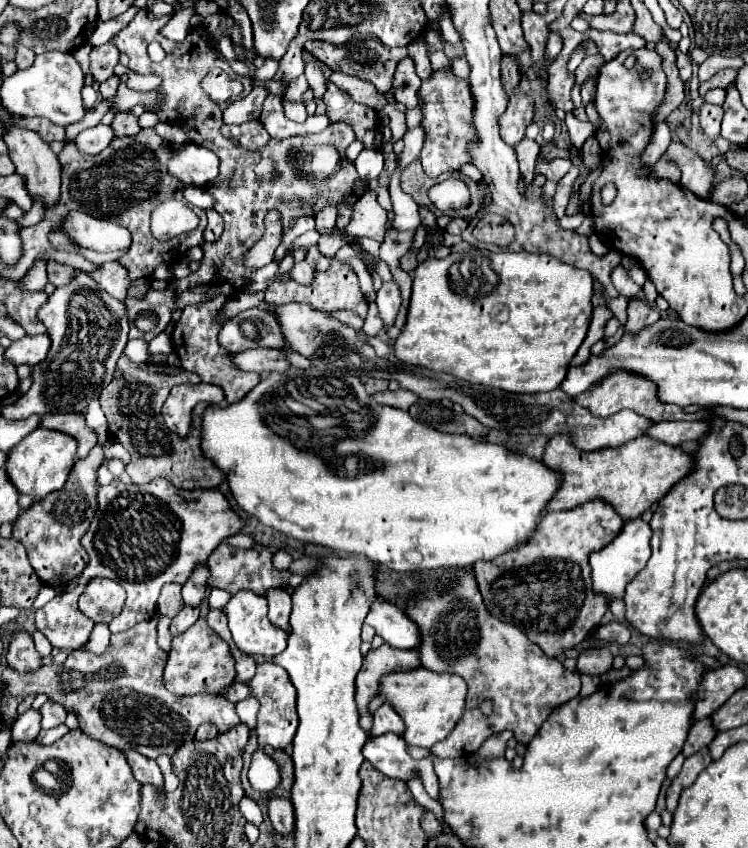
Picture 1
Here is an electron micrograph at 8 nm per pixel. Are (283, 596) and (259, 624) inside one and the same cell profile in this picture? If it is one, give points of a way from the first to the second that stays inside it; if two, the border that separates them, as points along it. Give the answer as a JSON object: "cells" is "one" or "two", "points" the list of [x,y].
{"cells":"two","points":[[266,597],[268,601],[268,618],[270,618],[270,620],[277,627],[279,627],[279,629],[282,629],[284,632],[287,632],[289,634]]}

